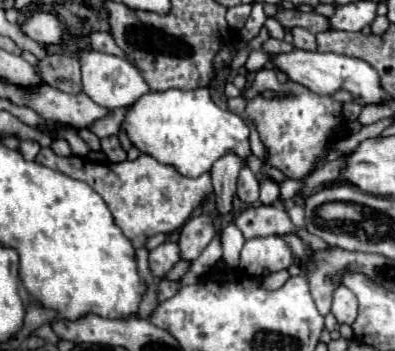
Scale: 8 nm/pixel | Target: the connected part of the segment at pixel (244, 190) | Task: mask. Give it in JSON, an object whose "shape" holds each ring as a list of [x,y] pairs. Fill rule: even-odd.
{"shape":[[[249,166],[241,168],[239,182],[237,182],[237,196],[245,204],[257,204],[257,200],[259,200],[259,182],[257,182],[255,174],[249,170]]]}

